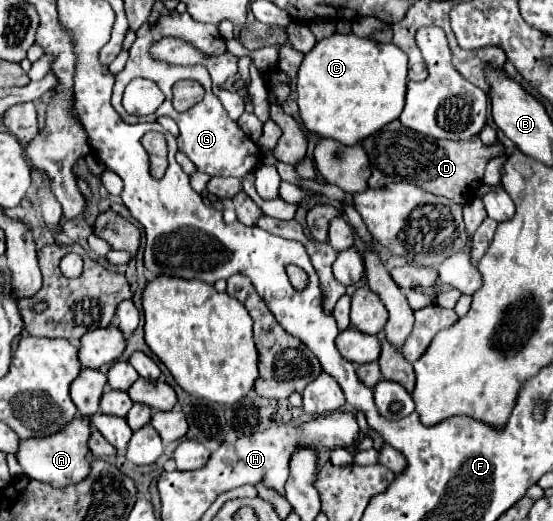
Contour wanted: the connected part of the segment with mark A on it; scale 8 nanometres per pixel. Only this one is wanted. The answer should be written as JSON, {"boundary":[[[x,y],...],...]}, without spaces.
{"boundary":[[[77,418],[71,424],[67,424],[67,428],[63,428],[53,436],[23,440],[17,450],[17,460],[27,476],[43,484],[51,484],[53,488],[67,488],[71,484],[79,484],[83,482],[83,476],[89,476],[91,472],[91,462],[87,460],[89,434],[91,434],[89,420]]]}

